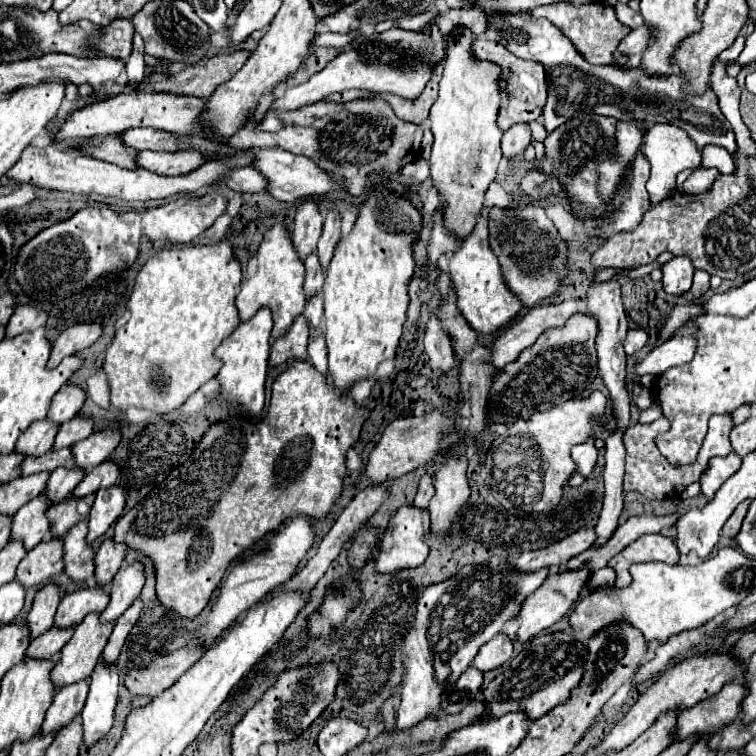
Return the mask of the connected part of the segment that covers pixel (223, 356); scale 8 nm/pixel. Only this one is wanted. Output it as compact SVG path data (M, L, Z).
M269 309L257 311L253 321L241 323L217 349L215 357L223 363L215 379L219 381L219 397L239 411L247 411L251 417L261 415L265 401L265 379L267 379L267 361L269 361L269 333L273 321Z

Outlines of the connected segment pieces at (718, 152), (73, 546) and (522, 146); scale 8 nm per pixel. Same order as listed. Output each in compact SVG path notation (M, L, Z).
M705 145L705 147L701 149L701 153L703 153L703 161L701 161L701 167L703 167L703 169L715 167L715 169L719 169L719 171L725 173L725 175L729 175L729 173L735 171L735 167L733 167L733 157L729 155L727 149L717 147L717 145Z
M87 521L73 527L63 537L63 561L65 573L73 583L87 583L93 577L93 549L85 543L87 537Z
M515 125L505 131L501 147L503 147L503 157L513 159L513 157L523 157L525 149L531 145L531 131L527 125Z

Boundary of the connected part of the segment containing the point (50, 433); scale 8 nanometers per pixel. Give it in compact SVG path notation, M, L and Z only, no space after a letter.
M47 419L35 421L35 425L31 425L31 429L27 429L27 433L23 433L23 437L19 437L15 451L23 453L25 457L45 455L47 451L51 451L57 429L59 427L51 425L51 421L47 421Z

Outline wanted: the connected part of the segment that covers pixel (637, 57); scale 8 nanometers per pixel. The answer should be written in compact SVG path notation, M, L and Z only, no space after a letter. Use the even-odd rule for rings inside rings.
M641 25L639 29L633 29L629 37L623 39L623 45L619 45L619 53L627 57L625 67L639 67L643 53L649 47L651 35L653 35L653 29L647 25Z

